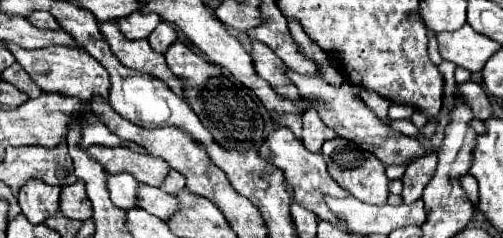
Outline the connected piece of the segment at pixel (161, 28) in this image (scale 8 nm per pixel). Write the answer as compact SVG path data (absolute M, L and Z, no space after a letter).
M161 21L161 23L157 25L157 29L149 33L147 41L149 41L151 49L155 49L157 53L165 53L167 47L177 41L177 33L175 33L175 29L173 29L169 23Z

